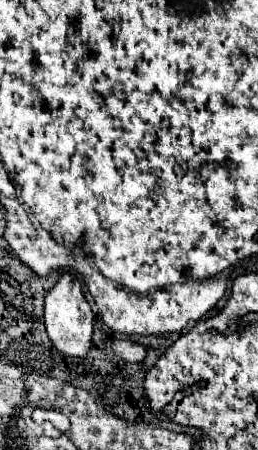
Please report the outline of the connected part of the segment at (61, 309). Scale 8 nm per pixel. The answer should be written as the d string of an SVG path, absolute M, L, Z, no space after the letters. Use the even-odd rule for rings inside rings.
M63 274L55 288L45 296L45 316L43 316L49 340L53 346L65 354L83 358L91 348L91 334L93 334L93 312L89 308L89 302L83 296L81 282L73 278L71 274Z

